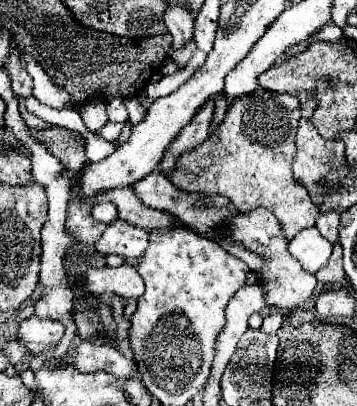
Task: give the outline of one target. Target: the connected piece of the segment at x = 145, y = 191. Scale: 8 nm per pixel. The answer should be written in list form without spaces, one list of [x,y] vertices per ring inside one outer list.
[[[159,171],[155,173],[149,173],[147,177],[143,177],[141,181],[137,181],[133,185],[133,191],[135,195],[139,197],[139,201],[151,209],[159,209],[159,211],[167,211],[171,215],[175,215],[181,223],[189,225],[193,231],[197,231],[199,235],[201,233],[207,233],[207,237],[217,237],[217,233],[213,231],[215,227],[223,225],[223,221],[227,217],[233,217],[237,215],[239,211],[233,207],[233,203],[229,203],[229,199],[221,197],[221,195],[203,195],[203,193],[189,193],[185,189],[179,189],[175,187],[173,189],[173,183]]]

